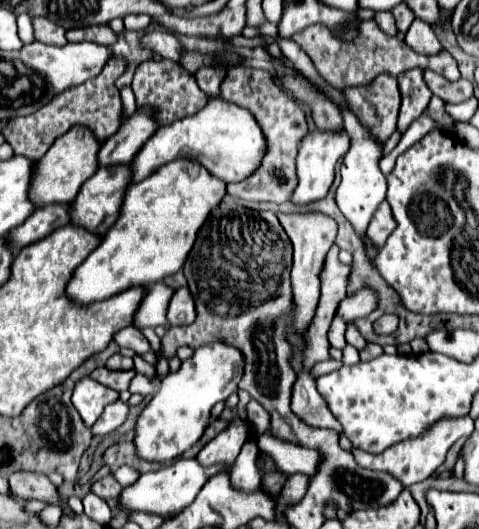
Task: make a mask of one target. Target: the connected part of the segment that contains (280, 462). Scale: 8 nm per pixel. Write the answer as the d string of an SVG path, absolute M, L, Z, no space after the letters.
M262 433L258 443L260 451L272 455L274 463L288 475L296 471L312 475L316 463L320 463L320 451L304 451L304 447L294 447L294 443L284 443L284 439L272 439L268 433Z

